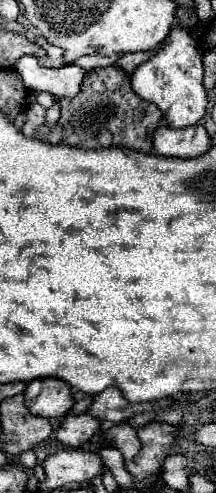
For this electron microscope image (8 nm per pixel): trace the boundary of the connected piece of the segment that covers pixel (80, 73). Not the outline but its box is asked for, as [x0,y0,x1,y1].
[16,56,86,96]

